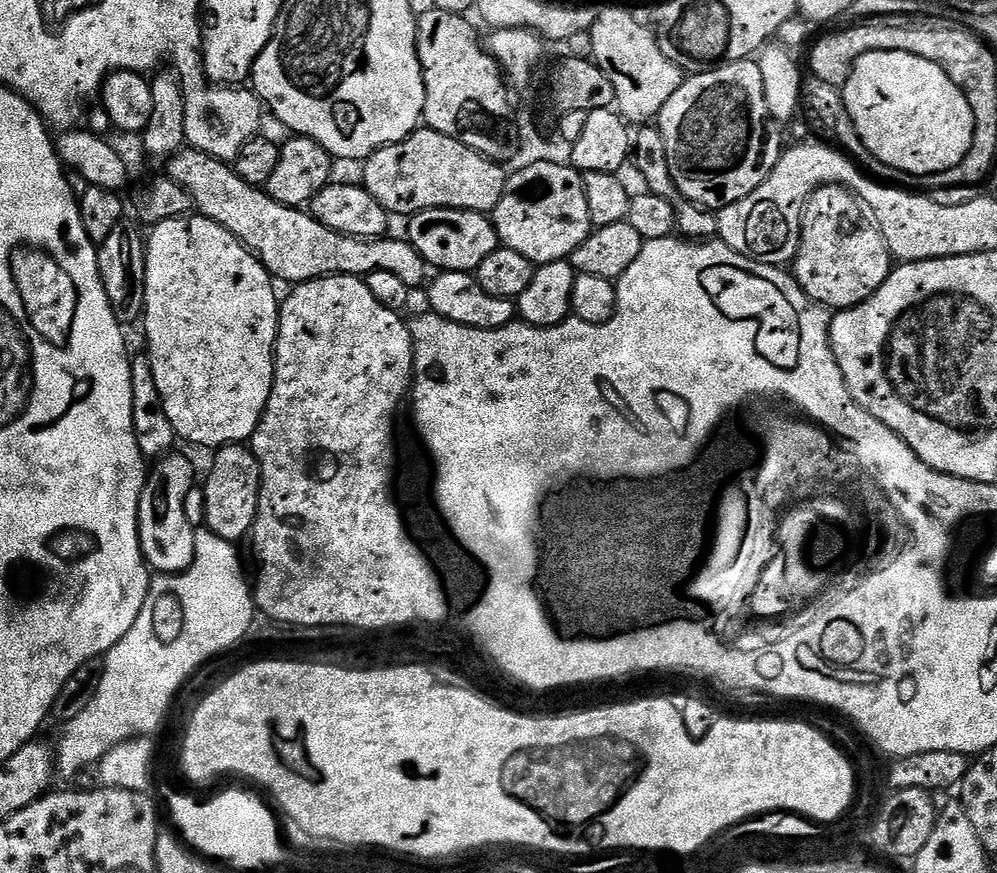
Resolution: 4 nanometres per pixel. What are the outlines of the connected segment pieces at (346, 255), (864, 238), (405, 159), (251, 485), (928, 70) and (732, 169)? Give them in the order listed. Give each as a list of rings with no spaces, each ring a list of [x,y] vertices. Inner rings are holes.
[[[191,146],[172,156],[166,165],[167,179],[178,182],[178,186],[191,194],[195,211],[230,230],[230,234],[241,240],[277,281],[289,280],[289,285],[295,286],[308,280],[320,280],[324,276],[367,278],[378,270],[386,270],[401,282],[406,282],[408,288],[419,290],[429,279],[430,265],[407,239],[361,240],[358,236],[339,236],[330,230],[330,226],[322,226],[322,222],[314,219],[311,211],[274,202],[264,188],[256,188],[243,180],[231,163]]]
[[[821,184],[804,205],[804,228],[800,231],[800,248],[794,261],[794,275],[806,295],[829,310],[853,308],[869,300],[884,285],[893,267],[893,254],[868,205],[851,188]]]
[[[421,126],[397,144],[387,144],[363,161],[364,180],[362,187],[373,196],[393,217],[411,218],[418,212],[435,208],[457,208],[485,214],[495,213],[496,207],[506,191],[506,172],[494,160],[487,160],[482,154],[470,150],[462,142],[446,134],[438,134],[432,128]]]
[[[229,444],[217,451],[212,460],[212,469],[208,472],[208,481],[202,484],[204,497],[206,498],[206,521],[207,531],[218,534],[218,538],[240,542],[240,539],[251,533],[256,524],[256,511],[260,501],[260,462],[252,453],[251,447],[244,444]]]
[[[871,52],[866,54],[862,58],[858,58],[858,62],[852,67],[850,78],[843,81],[842,95],[846,102],[846,110],[858,130],[861,142],[866,146],[868,156],[871,159],[874,158],[873,161],[876,164],[885,164],[893,173],[905,172],[914,177],[938,174],[958,167],[962,162],[962,158],[966,158],[966,154],[970,154],[970,146],[974,142],[974,130],[976,129],[976,119],[970,110],[970,102],[963,90],[940,67],[926,58],[918,58],[914,54],[906,54],[905,52]]]
[[[755,59],[689,75],[658,117],[677,193],[704,210],[719,210],[754,194],[780,161],[782,143],[778,137],[768,136],[768,124],[762,70]]]

